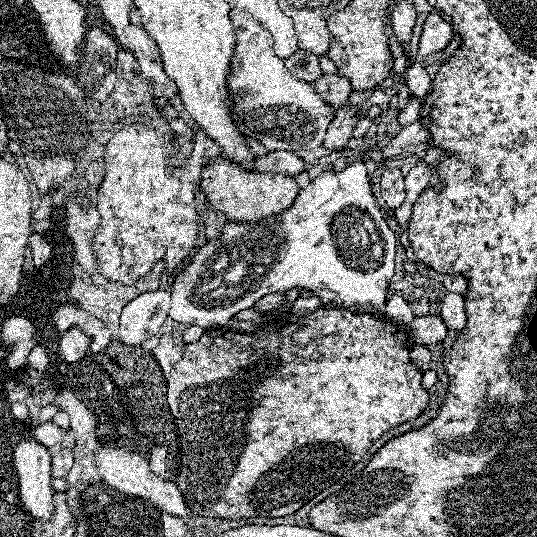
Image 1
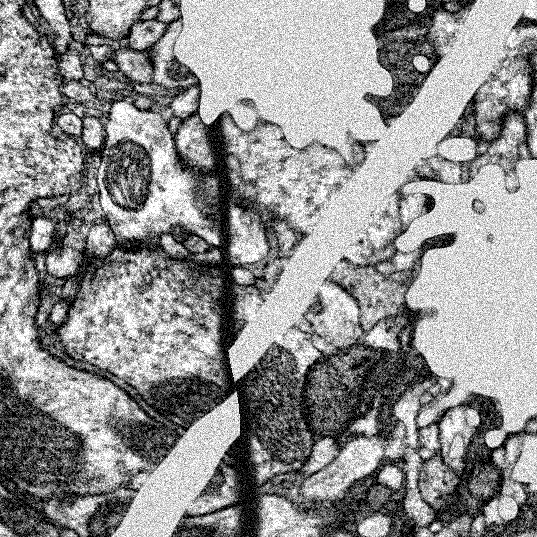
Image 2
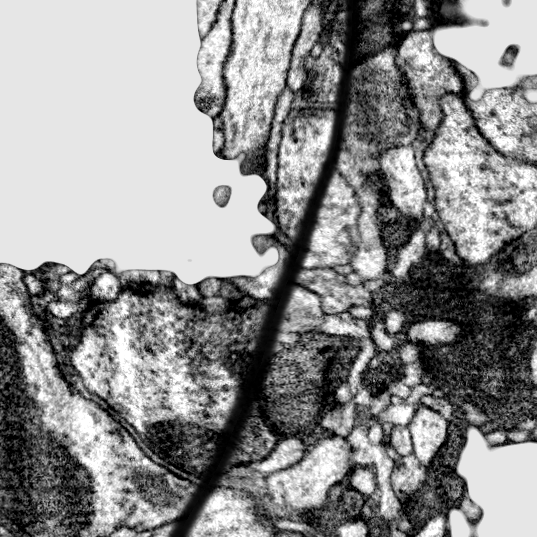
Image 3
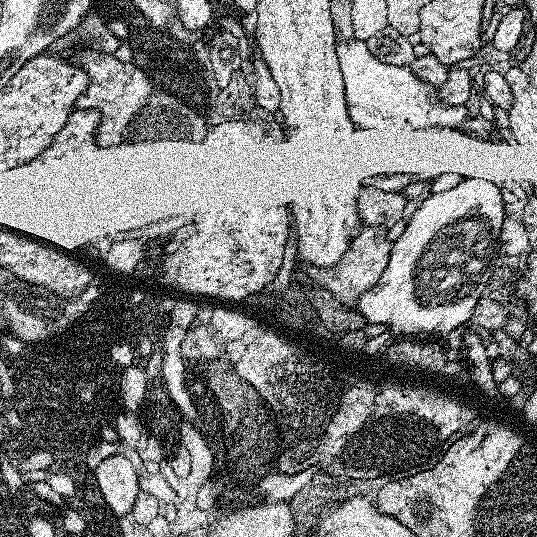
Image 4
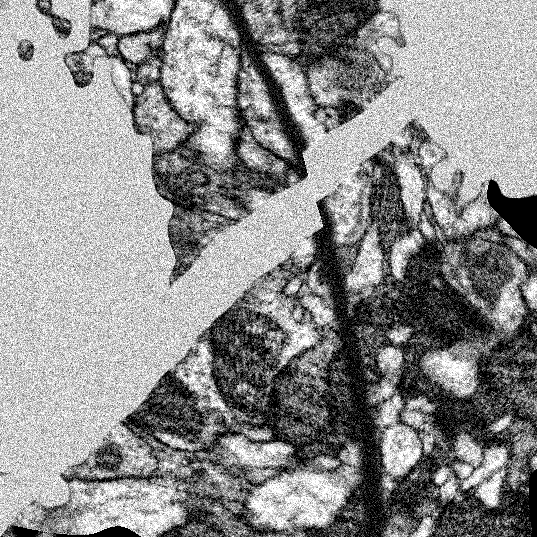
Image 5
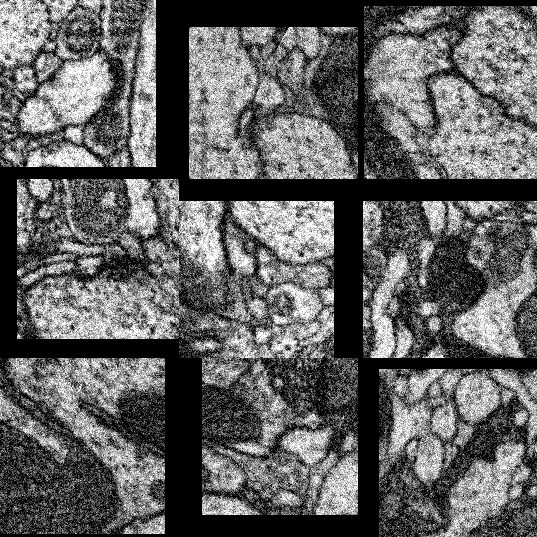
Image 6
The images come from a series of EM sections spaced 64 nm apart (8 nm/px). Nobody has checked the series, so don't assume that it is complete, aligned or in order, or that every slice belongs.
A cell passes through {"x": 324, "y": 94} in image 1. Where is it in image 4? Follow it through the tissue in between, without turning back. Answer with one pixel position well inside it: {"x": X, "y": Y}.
{"x": 427, "y": 68}

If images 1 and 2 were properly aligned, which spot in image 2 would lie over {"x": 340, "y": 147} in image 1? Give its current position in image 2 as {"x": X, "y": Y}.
{"x": 142, "y": 91}

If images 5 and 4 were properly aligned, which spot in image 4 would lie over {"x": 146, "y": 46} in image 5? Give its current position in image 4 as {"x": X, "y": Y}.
{"x": 392, "y": 187}

